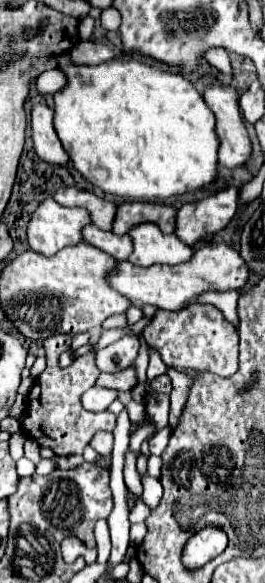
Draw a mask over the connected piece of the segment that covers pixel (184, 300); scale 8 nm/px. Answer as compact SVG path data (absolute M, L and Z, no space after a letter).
M208 244L194 252L190 262L178 266L162 266L154 264L150 268L140 268L130 262L118 262L116 270L110 272L110 284L122 296L130 298L134 304L144 306L152 304L156 308L178 312L182 310L192 298L210 292L210 290L242 290L248 282L248 266L244 258L226 244Z

